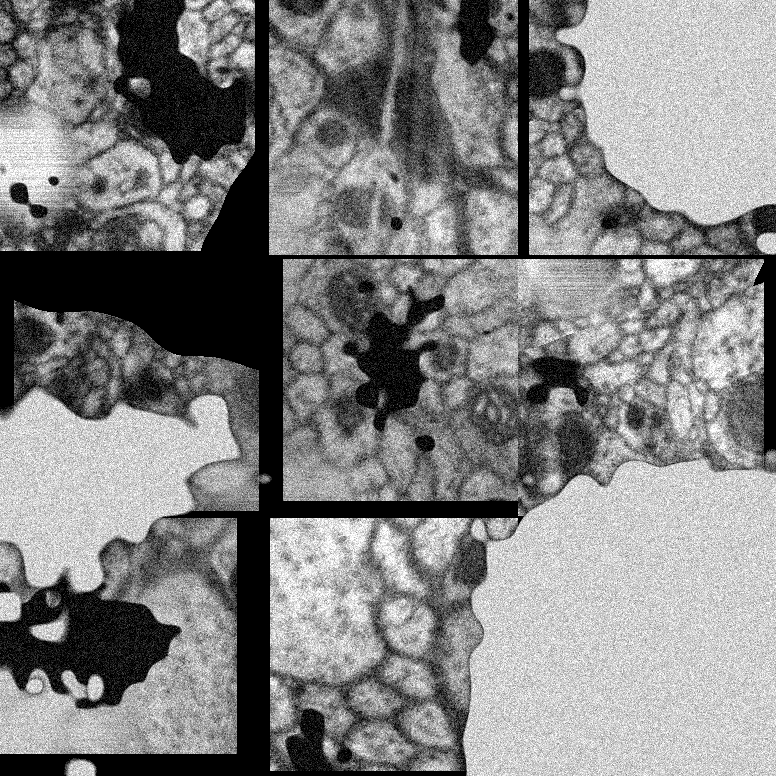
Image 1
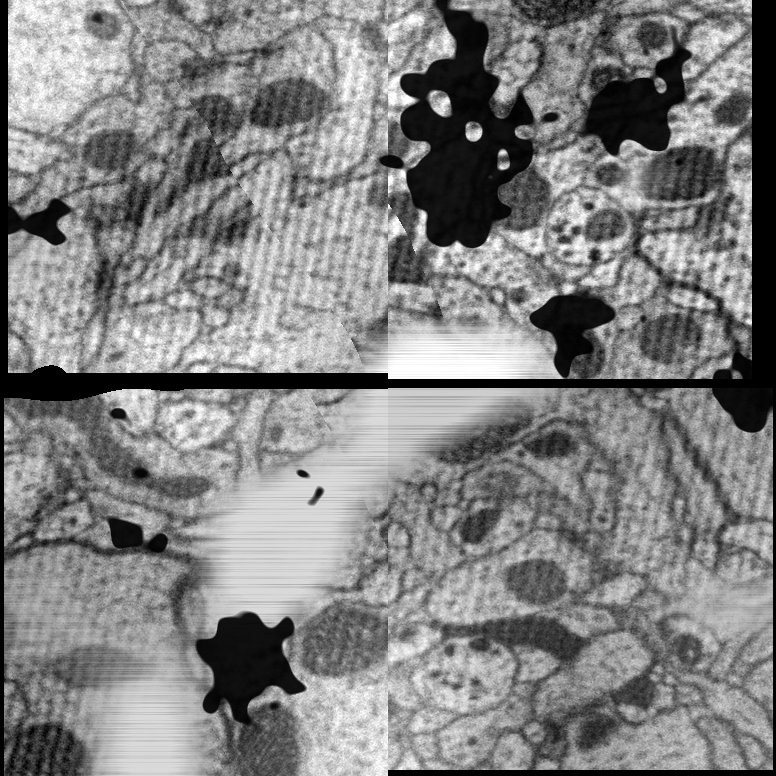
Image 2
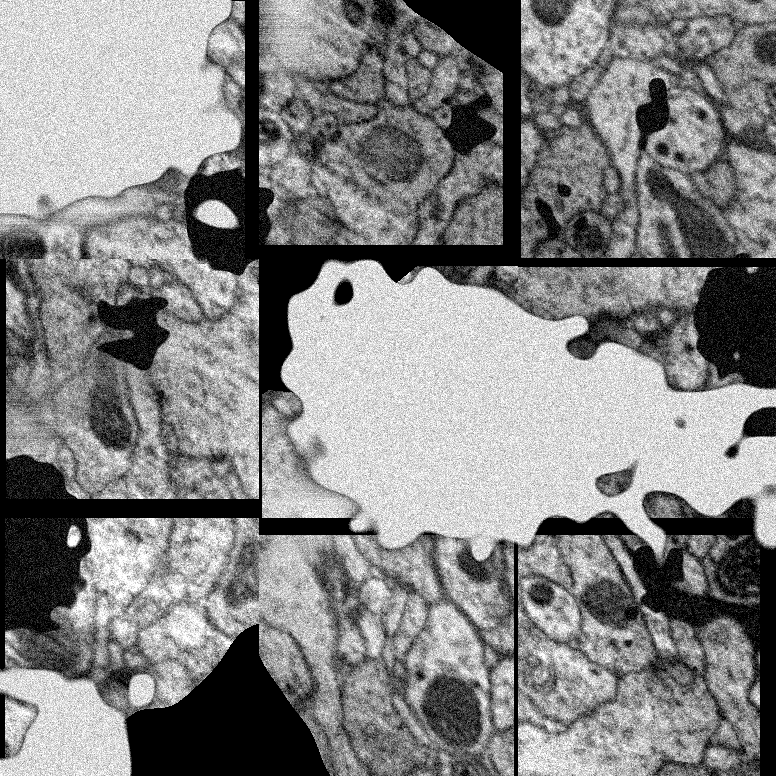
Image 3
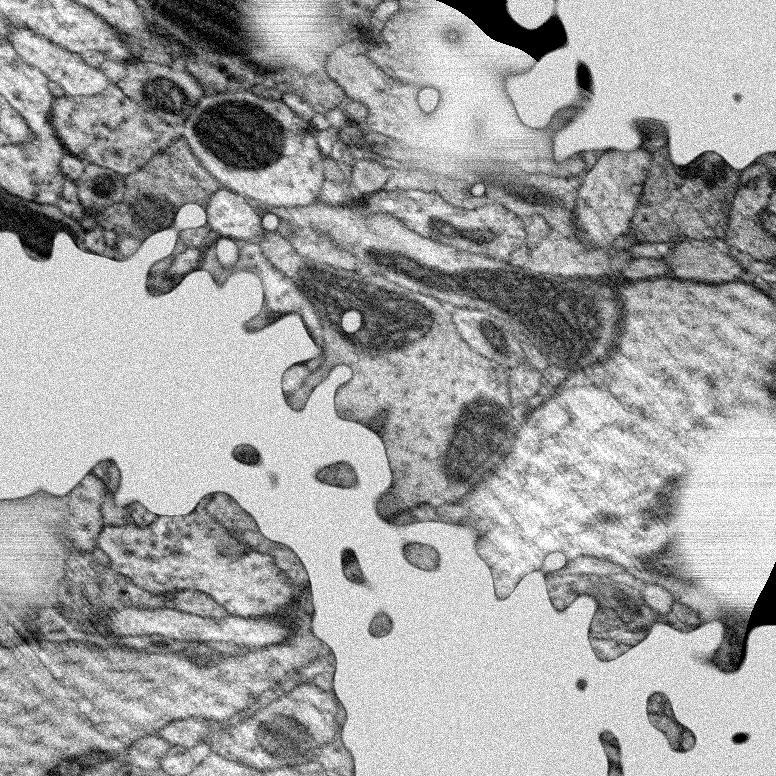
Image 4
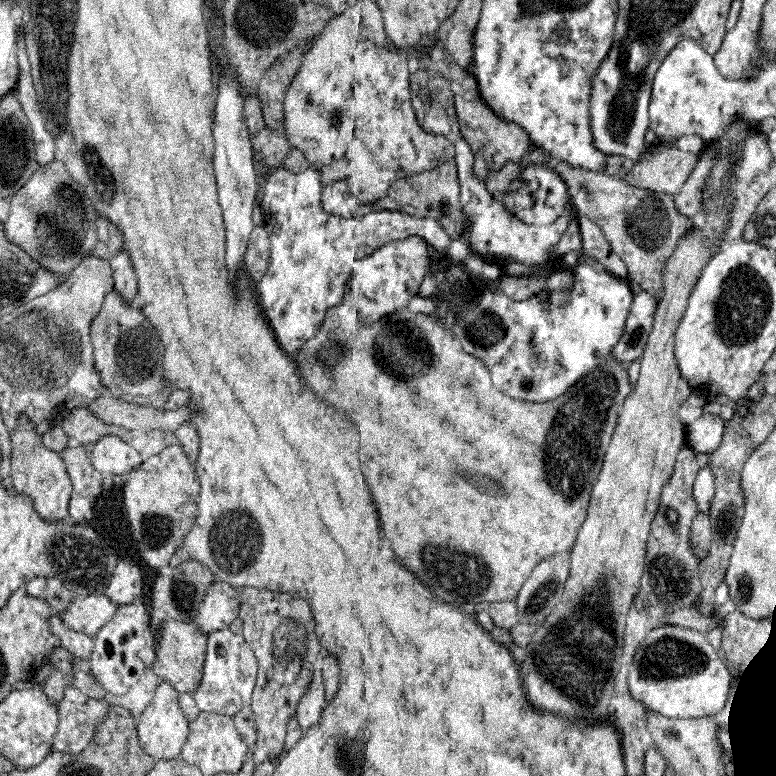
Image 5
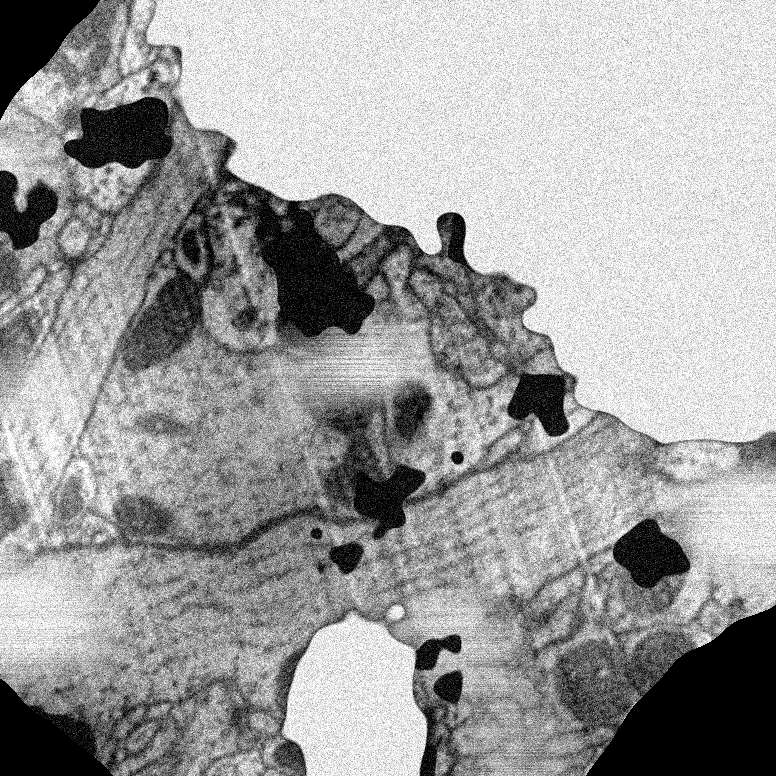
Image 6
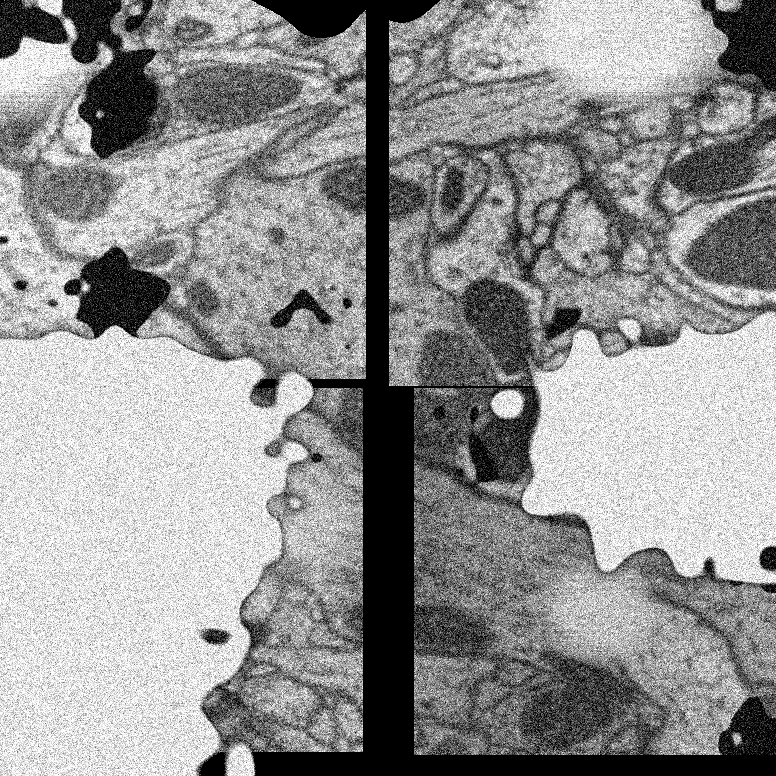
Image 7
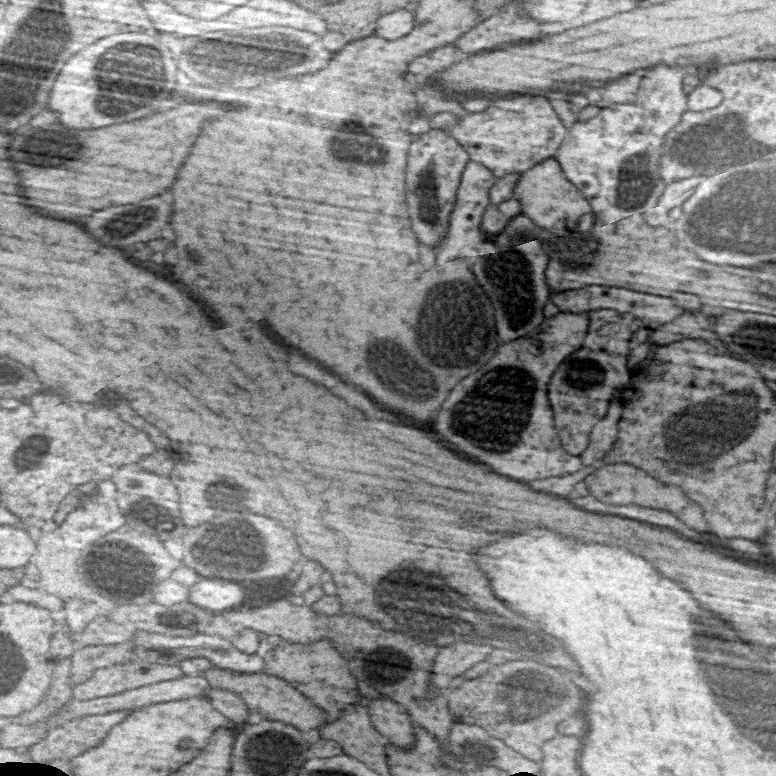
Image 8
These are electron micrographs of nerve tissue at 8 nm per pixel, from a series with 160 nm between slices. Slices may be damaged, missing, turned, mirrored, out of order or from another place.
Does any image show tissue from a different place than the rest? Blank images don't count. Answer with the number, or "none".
1

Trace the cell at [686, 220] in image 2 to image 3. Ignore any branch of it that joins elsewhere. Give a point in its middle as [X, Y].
[721, 188]

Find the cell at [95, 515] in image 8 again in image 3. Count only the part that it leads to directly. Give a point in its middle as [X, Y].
[553, 608]

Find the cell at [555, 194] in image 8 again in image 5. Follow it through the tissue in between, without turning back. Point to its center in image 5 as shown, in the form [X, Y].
[493, 230]

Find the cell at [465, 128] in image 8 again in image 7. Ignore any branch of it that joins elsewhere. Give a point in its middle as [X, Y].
[547, 169]

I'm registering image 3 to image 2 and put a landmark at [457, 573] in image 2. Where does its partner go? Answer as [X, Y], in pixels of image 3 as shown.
[563, 566]

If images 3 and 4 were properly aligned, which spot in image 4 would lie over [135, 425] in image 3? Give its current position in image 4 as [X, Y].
[75, 630]

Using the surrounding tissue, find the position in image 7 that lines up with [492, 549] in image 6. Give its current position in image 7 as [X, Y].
[476, 578]

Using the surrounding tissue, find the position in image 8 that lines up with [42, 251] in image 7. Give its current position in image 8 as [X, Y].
[42, 208]

